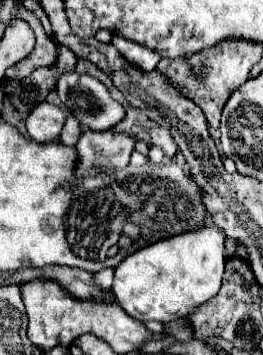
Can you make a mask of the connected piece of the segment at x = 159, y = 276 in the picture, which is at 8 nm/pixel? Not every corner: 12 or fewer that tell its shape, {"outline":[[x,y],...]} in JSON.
{"outline":[[215,226],[155,242],[115,268],[139,322],[189,316],[221,288]]}

